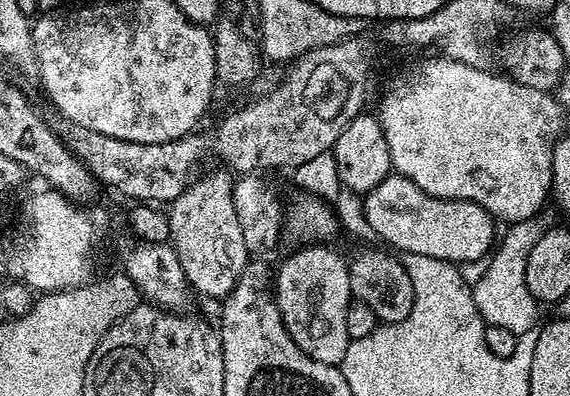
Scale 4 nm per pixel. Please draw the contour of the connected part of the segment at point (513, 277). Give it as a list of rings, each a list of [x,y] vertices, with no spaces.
[[[530,219],[507,227],[489,257],[489,266],[484,276],[471,287],[482,321],[489,326],[505,328],[519,338],[537,327],[540,304],[528,290],[527,266],[529,253],[544,229],[543,223],[540,223],[539,219]]]

